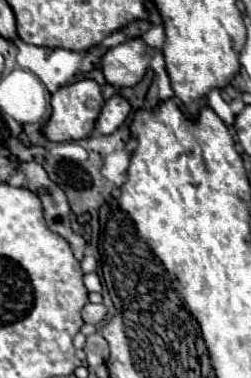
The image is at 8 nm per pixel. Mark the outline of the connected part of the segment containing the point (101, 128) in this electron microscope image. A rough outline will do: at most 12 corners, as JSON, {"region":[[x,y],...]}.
{"region":[[121,94],[103,106],[95,130],[113,134],[125,122],[131,104]]}

